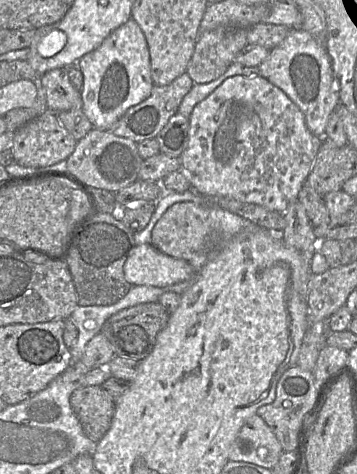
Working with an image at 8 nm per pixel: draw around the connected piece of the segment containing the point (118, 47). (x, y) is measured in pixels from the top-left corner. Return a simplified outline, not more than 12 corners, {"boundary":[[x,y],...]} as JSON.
{"boundary":[[133,19],[78,65],[82,111],[111,131],[154,87]]}

